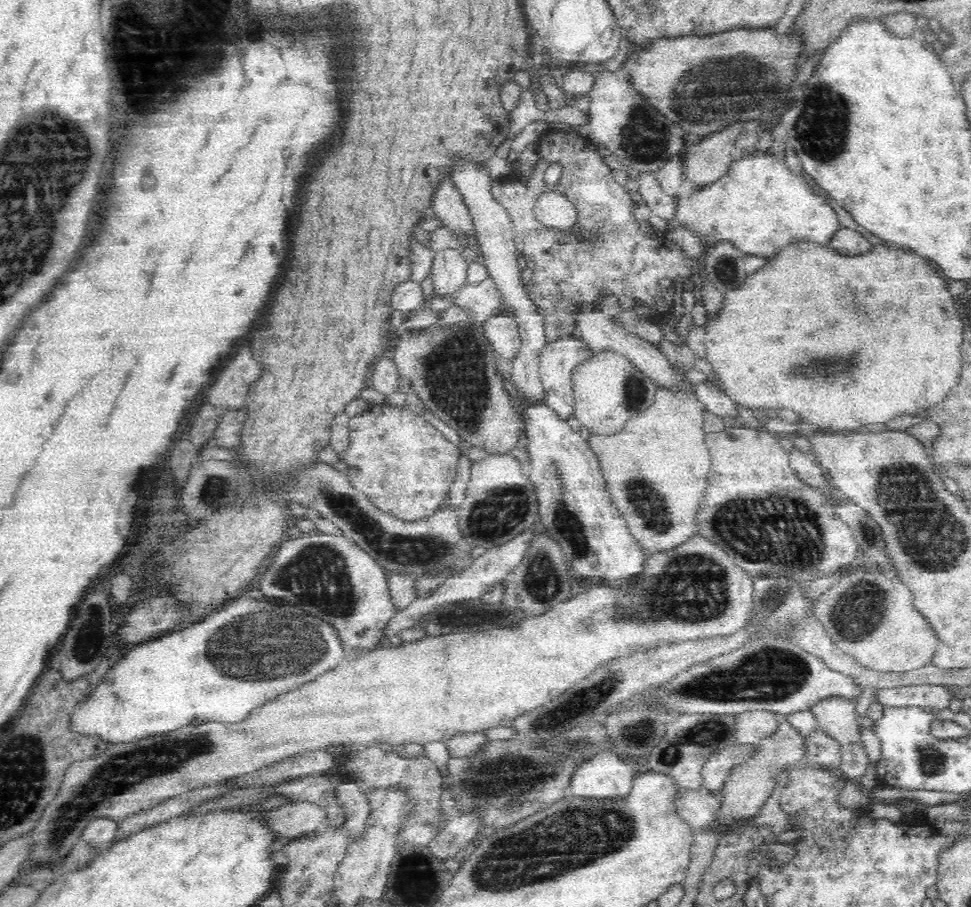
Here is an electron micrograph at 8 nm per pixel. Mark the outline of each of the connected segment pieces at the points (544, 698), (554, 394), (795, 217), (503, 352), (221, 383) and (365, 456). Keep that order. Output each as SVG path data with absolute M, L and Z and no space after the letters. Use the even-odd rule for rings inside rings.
M696 534L692 542L684 542L670 554L652 554L646 562L648 570L644 570L644 578L640 578L640 584L636 583L632 594L624 594L624 589L592 584L572 599L552 606L540 616L530 615L515 627L428 635L417 641L403 641L396 647L383 645L356 658L345 658L338 666L324 671L310 682L261 703L240 722L208 720L199 726L190 724L164 736L152 735L134 742L114 744L102 754L72 762L64 772L56 796L44 808L42 818L38 818L30 832L30 850L25 852L24 860L33 860L35 867L52 867L54 870L68 857L86 825L95 818L110 819L119 824L131 814L154 808L163 800L200 786L222 784L306 750L341 745L348 753L384 742L394 747L408 743L425 745L432 741L446 743L456 733L496 728L502 721L513 721L558 698L610 658L628 656L634 648L646 650L668 640L686 642L732 634L752 620L756 610L754 579L710 540ZM662 568L666 572L676 572L676 582L662 582Z
M577 335L560 337L554 342L547 342L546 346L540 351L538 370L545 390L544 402L562 420L568 421L568 418L574 414L572 372L580 362L584 362L592 354L593 352L588 349L588 345L582 342L582 339L578 338Z
M757 155L753 158L742 157L741 160L736 160L736 162L732 162L732 166L730 166L730 170L728 170L728 174L723 175L724 178L718 178L716 182L710 182L709 184L704 184L704 186L700 186L694 190L694 193L691 196L679 196L674 197L674 207L676 210L673 211L672 220L668 222L669 228L676 229L679 227L684 227L685 229L692 230L692 233L696 234L698 237L702 238L702 240L706 240L706 244L708 247L713 246L718 241L728 241L732 243L734 247L739 250L739 254L744 254L744 256L754 256L754 257L764 257L765 259L770 259L775 257L776 254L779 253L785 246L793 244L796 241L808 241L811 243L816 243L819 245L830 245L836 252L840 254L864 254L865 251L870 250L872 248L872 244L868 239L866 239L860 232L857 230L853 230L850 228L845 228L838 224L838 217L836 217L836 211L830 202L825 199L822 194L815 191L802 176L796 176L796 174L792 174L788 168L786 168L786 164L782 162L782 160L778 160L778 158L774 158L774 155L764 156Z
M496 315L483 322L484 332L502 360L511 363L521 349L521 336L515 315Z
M240 346L234 358L220 366L209 385L208 401L220 410L244 408L251 386L262 374L263 368L250 348Z
M385 402L351 418L349 434L350 452L342 452L340 459L348 466L348 479L357 490L363 491L376 507L408 521L426 518L440 510L457 478L459 459L464 452L461 448L449 442L434 426L416 412L413 413L410 408L396 407Z

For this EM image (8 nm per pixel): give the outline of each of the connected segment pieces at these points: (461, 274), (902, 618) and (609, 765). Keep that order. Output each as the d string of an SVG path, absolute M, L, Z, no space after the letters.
M446 249L435 253L431 268L433 296L454 296L461 286L466 285L466 262L469 256L461 250Z
M856 562L854 570L820 594L812 608L832 642L864 668L907 673L930 665L936 650L936 633L916 612L912 591L898 578L866 572L863 564Z
M610 749L599 750L592 757L582 760L580 766L576 766L576 770L572 772L572 778L569 779L572 790L570 794L606 799L624 797L630 791L636 771Z

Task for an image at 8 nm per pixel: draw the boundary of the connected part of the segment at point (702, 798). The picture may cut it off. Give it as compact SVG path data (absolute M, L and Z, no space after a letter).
M676 788L672 796L672 805L678 810L678 815L688 828L700 832L708 828L716 814L720 796L712 793L708 788Z

